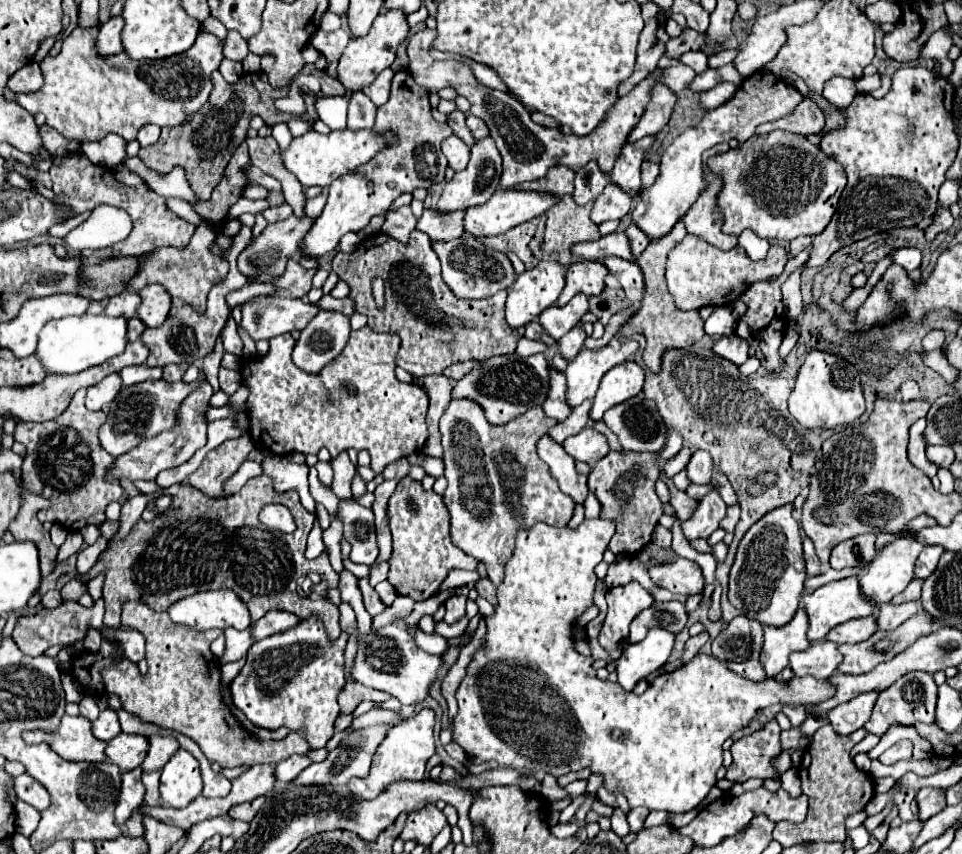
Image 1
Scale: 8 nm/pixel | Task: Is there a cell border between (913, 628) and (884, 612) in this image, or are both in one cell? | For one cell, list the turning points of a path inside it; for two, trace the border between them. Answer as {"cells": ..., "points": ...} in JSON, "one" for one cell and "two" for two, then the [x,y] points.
{"cells":"two","points":[[879,630],[893,631],[894,629],[897,629],[900,625],[902,625],[904,621],[907,621],[908,619],[915,617],[920,611]]}

